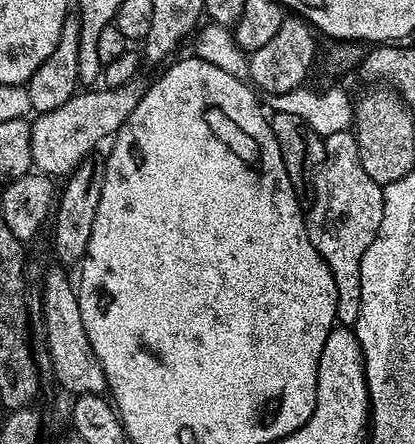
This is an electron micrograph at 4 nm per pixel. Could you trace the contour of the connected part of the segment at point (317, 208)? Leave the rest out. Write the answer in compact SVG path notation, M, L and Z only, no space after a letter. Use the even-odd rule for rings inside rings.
M352 131L335 132L323 142L324 162L313 180L314 199L306 211L305 229L313 246L317 245L317 236L333 232L333 220L377 220L379 224L383 216L384 189L364 170L356 135Z

